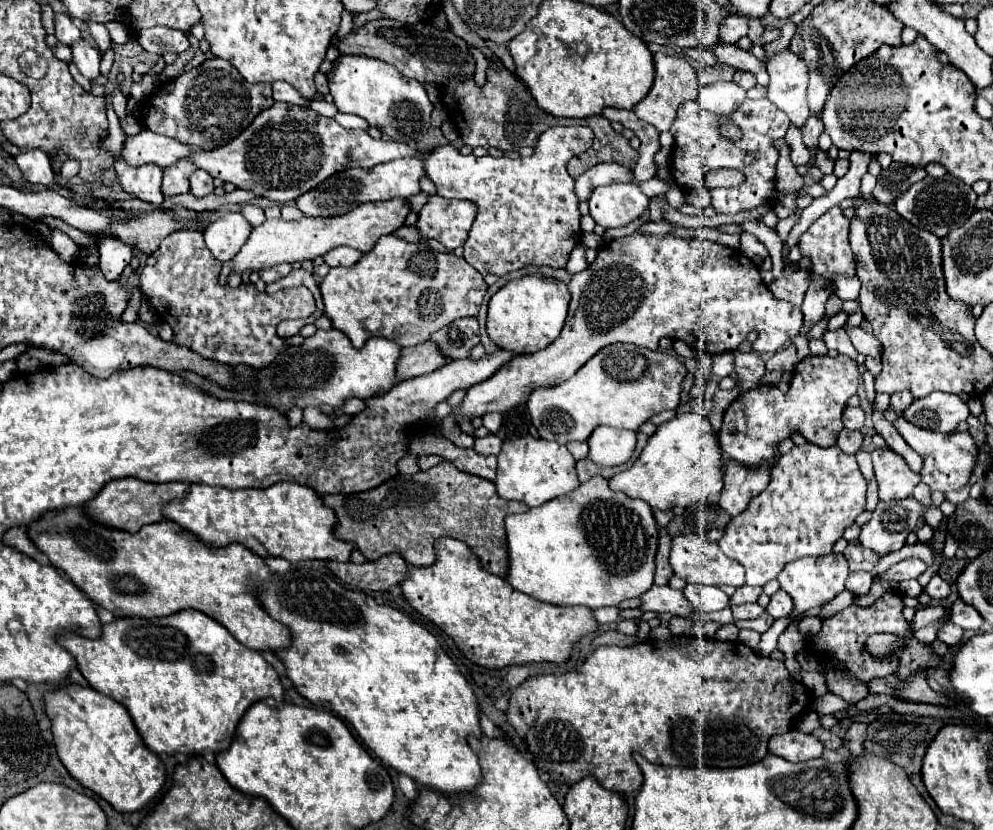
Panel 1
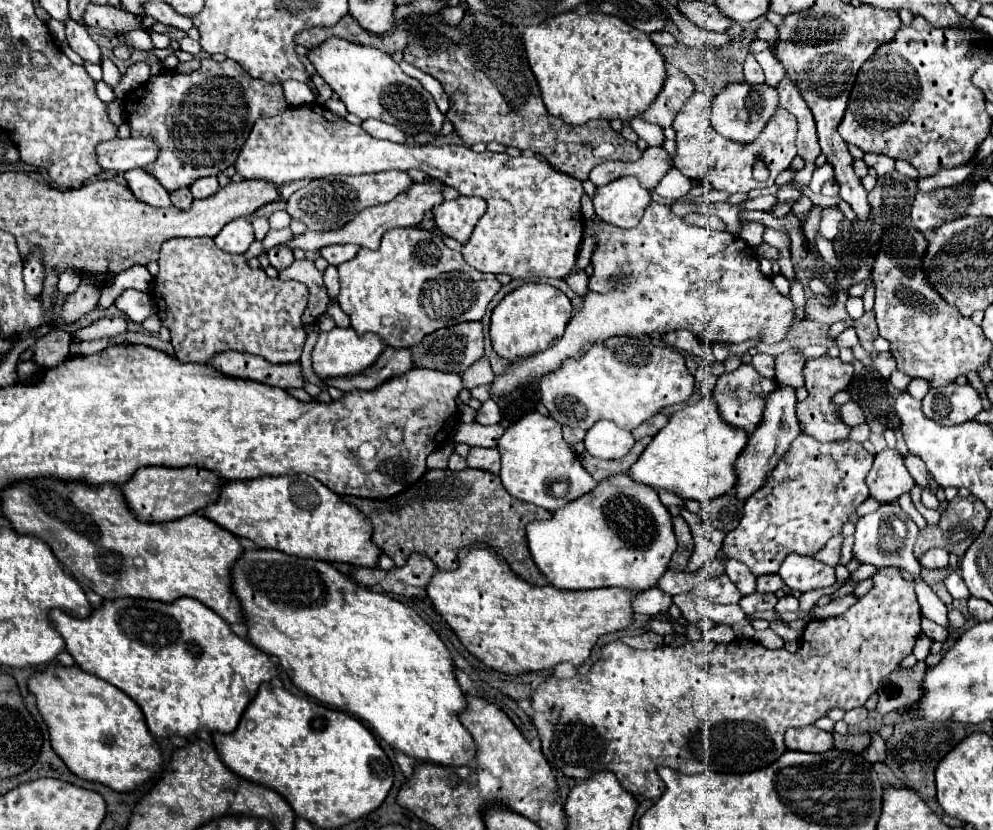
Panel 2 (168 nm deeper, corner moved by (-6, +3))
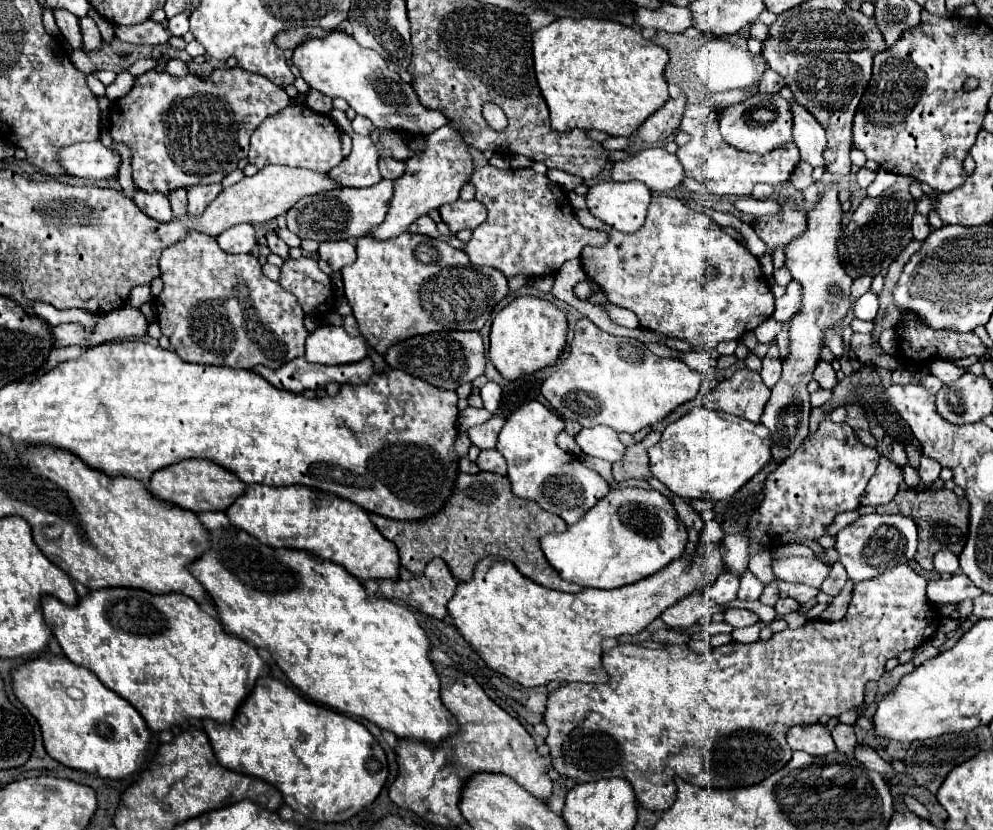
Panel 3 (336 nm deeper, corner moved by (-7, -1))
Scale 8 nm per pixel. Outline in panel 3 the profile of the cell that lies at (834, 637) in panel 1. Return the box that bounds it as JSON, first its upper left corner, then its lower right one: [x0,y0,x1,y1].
[545,564,941,812]

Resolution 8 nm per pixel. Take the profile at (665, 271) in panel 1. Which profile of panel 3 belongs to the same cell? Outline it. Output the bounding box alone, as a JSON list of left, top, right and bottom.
[575,196,775,352]

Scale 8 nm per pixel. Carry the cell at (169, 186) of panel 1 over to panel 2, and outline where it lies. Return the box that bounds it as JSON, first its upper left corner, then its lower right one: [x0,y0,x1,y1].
[124,60,286,190]

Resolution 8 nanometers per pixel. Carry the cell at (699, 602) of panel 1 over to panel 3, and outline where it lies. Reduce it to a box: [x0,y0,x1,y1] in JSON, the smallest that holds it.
[705,572,739,604]

